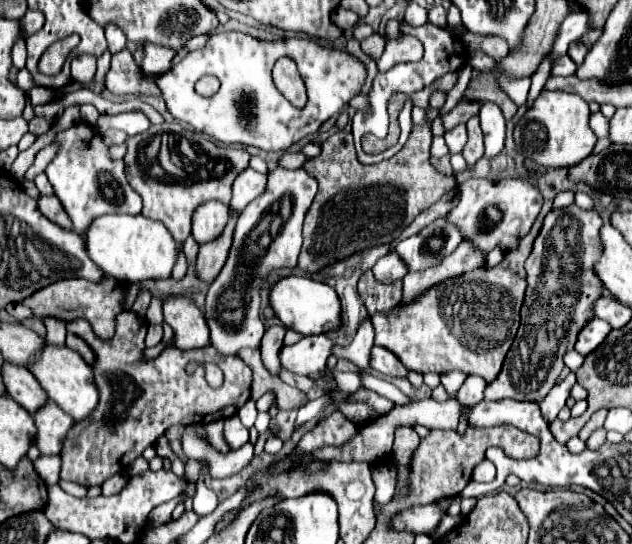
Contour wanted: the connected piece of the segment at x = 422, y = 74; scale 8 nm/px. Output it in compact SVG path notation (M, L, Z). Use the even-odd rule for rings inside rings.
M430 20L424 22L424 24L418 26L418 28L410 28L406 22L402 22L400 28L402 28L404 34L416 34L416 36L418 36L418 40L424 44L424 56L422 56L418 62L402 62L402 64L396 64L396 66L390 68L388 72L378 74L378 76L374 78L372 90L368 92L370 104L372 104L372 114L366 116L366 114L358 112L358 114L354 114L354 118L352 118L354 144L356 144L358 160L360 160L362 164L374 164L374 162L382 162L382 160L386 160L386 158L392 158L392 156L406 144L406 140L408 140L408 136L410 136L410 132L412 132L412 128L414 128L414 122L412 122L412 102L406 100L404 108L400 110L400 128L402 128L400 140L398 140L392 148L384 150L382 154L366 154L366 152L362 150L360 140L362 140L364 134L370 132L370 134L374 134L374 136L378 136L378 138L386 138L386 132L388 132L388 102L390 102L390 96L392 96L392 94L396 94L396 92L412 94L412 92L424 90L426 86L432 86L432 84L434 84L438 78L442 78L444 74L448 74L448 72L458 72L458 70L466 64L466 60L468 60L468 56L466 56L466 54L468 54L468 52L466 52L466 46L464 46L458 38L454 38L446 28L434 26Z

